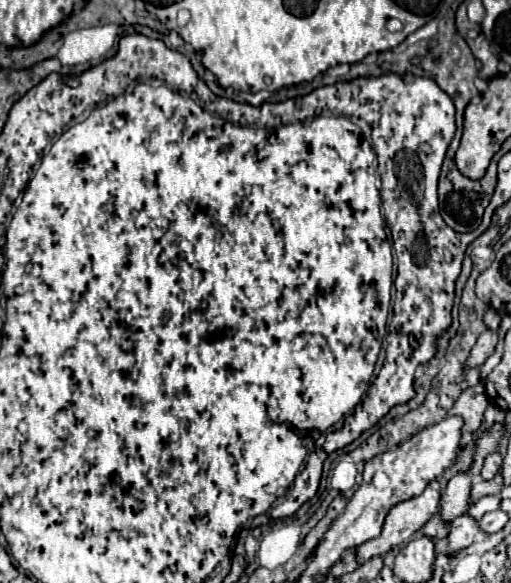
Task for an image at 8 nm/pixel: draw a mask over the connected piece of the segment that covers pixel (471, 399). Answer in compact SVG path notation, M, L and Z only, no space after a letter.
M478 382L478 386L466 388L460 394L460 398L450 408L450 414L464 418L464 428L462 428L464 432L476 432L484 422L486 406L488 406L486 390L484 390L484 384Z

